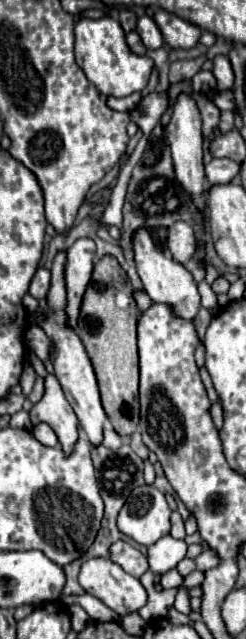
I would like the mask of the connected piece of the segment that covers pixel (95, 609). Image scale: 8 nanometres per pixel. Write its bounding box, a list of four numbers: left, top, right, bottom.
[62,594,120,622]

